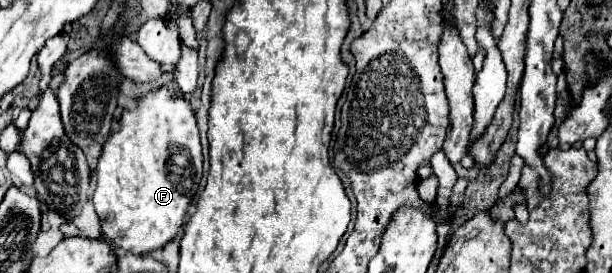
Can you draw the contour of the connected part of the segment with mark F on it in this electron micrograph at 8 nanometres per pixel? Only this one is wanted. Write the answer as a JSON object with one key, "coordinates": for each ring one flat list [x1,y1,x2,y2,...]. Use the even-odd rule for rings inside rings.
{"coordinates":[[177,83,163,85,155,91,145,93,137,99,135,109,123,109,119,117,119,131,113,131,101,151,101,157,95,167,97,187,93,193,93,205,101,221,101,233,113,245,133,251,147,253,153,249,161,249,167,241,171,241,181,223,189,205,189,197,197,193,201,181,201,143,199,129,191,103,179,93],[173,153,173,167,165,167,169,155]]}

